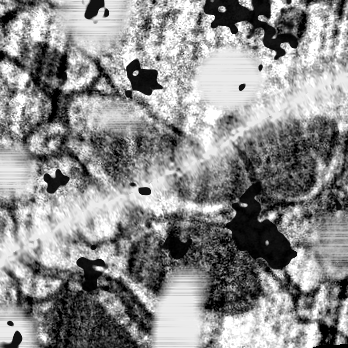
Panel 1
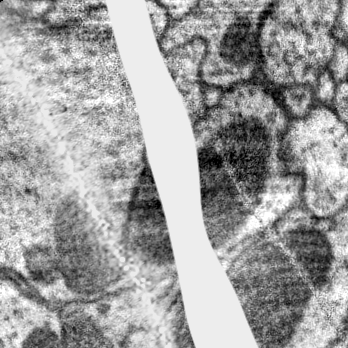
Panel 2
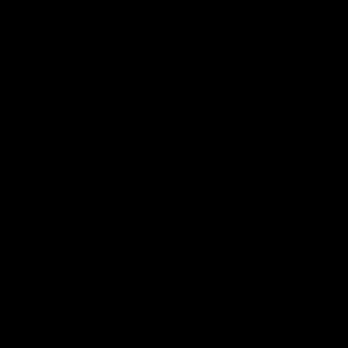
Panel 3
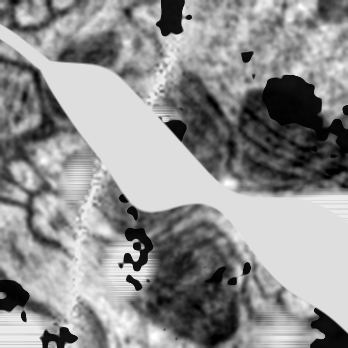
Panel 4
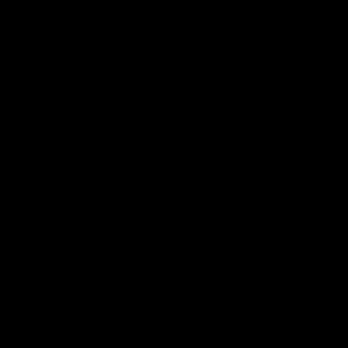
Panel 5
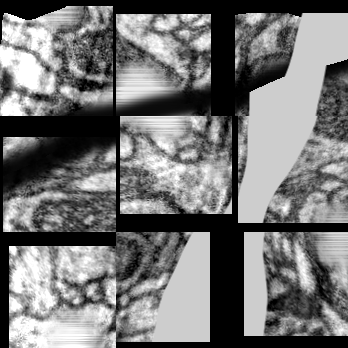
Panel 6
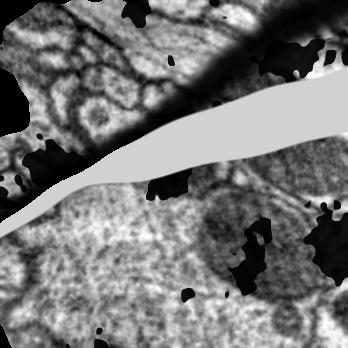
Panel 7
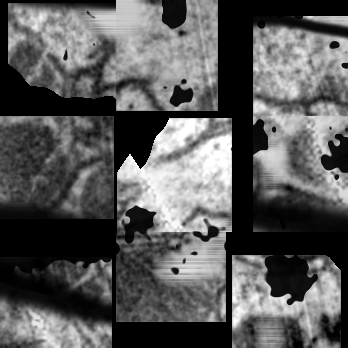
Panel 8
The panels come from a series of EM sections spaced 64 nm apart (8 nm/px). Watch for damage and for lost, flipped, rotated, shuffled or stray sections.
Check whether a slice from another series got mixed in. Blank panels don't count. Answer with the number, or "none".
6

